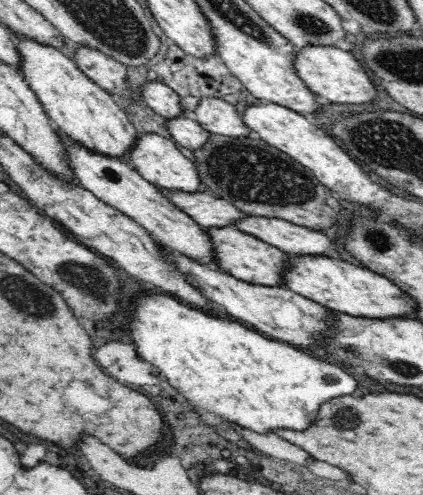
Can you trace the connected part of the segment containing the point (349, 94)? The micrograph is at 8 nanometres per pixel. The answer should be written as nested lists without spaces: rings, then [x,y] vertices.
[[[310,45],[297,49],[294,68],[312,93],[330,103],[364,104],[373,101],[377,94],[375,85],[354,55],[335,46]]]

